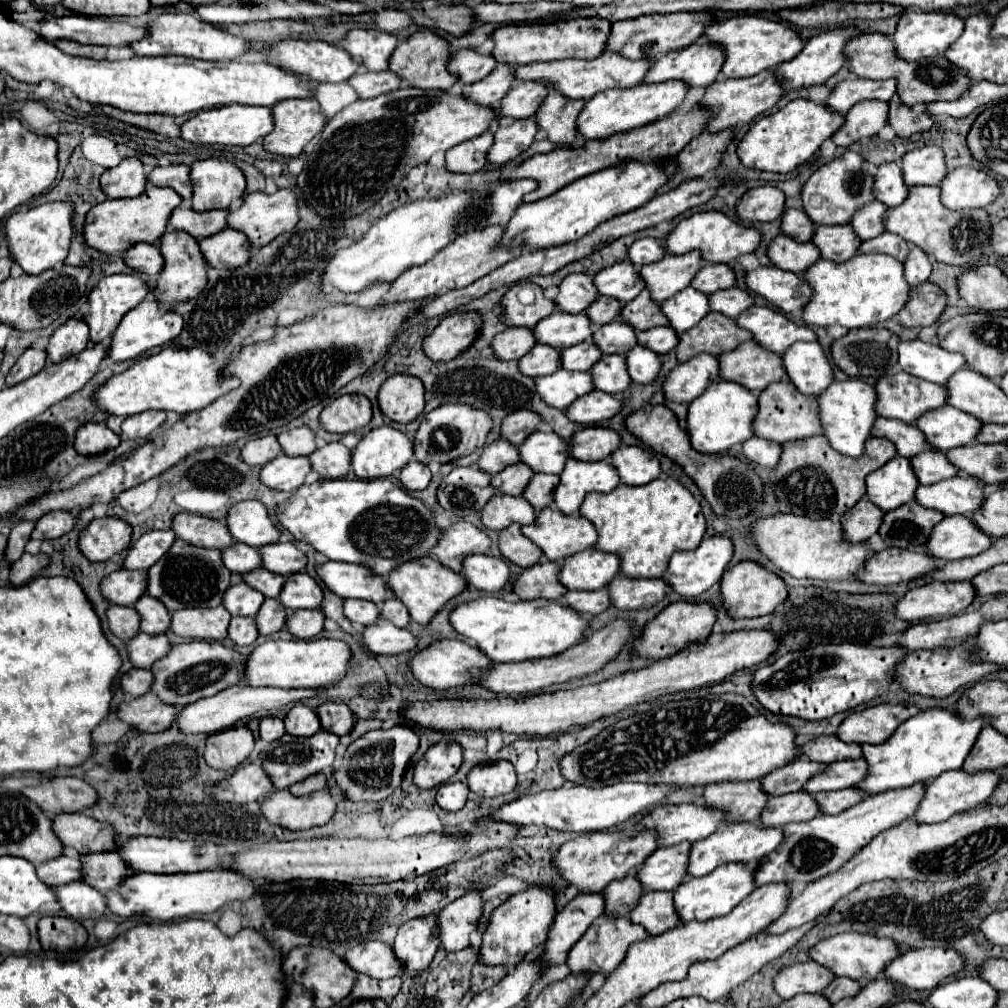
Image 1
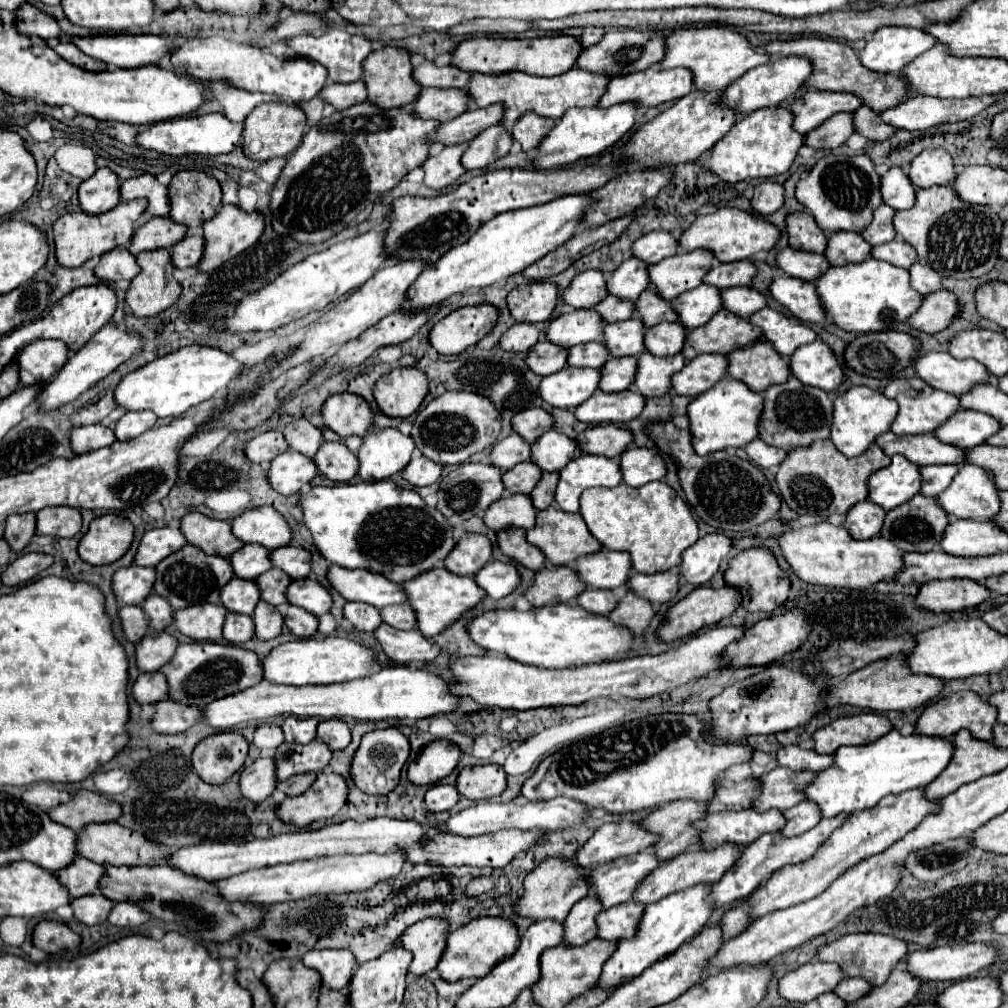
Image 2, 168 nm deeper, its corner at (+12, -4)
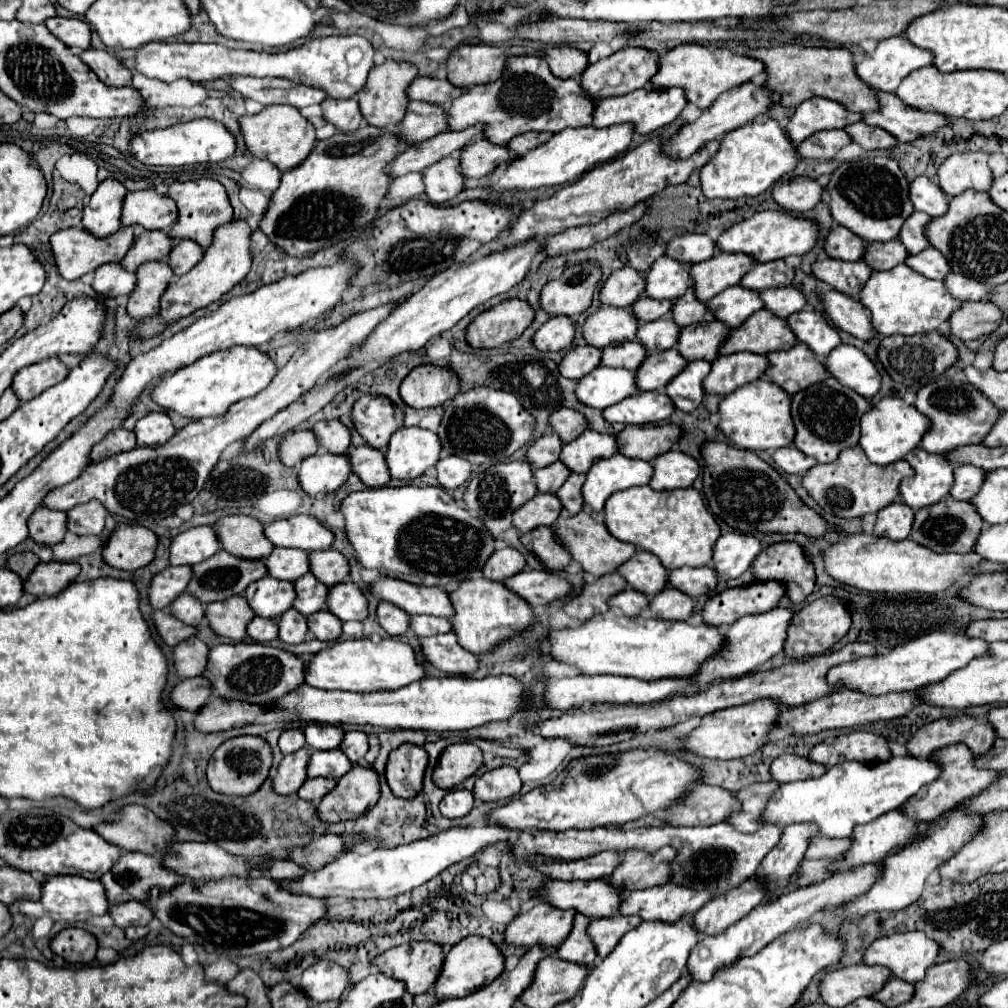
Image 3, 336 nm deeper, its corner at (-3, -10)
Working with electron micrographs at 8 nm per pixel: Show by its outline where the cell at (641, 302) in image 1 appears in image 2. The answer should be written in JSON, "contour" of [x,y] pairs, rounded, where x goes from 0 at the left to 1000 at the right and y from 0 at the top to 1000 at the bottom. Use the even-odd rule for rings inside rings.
{"contour":[[[648,285],[642,287],[640,291],[636,291],[630,305],[632,305],[632,311],[634,311],[636,318],[640,320],[640,324],[648,324],[658,318],[672,318],[672,314],[674,314],[670,311],[670,307],[666,305],[666,301],[660,299]]]}

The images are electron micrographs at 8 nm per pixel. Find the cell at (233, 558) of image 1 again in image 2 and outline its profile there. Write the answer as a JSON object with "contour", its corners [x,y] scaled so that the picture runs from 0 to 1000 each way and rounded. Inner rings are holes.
{"contour":[[[245,539],[235,549],[229,551],[229,561],[235,572],[243,574],[255,574],[259,568],[267,566],[271,563],[267,545],[257,539]]]}

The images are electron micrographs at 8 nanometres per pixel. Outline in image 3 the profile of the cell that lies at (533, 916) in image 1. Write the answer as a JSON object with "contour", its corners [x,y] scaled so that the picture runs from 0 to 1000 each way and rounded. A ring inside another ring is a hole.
{"contour":[[[466,928],[462,932],[458,932],[456,936],[452,936],[446,945],[440,951],[440,959],[438,965],[431,977],[433,989],[435,991],[448,991],[448,989],[462,989],[464,985],[470,985],[472,981],[476,981],[478,977],[484,977],[486,973],[490,973],[494,967],[500,965],[500,955],[502,949],[498,945],[498,941],[494,938],[490,938],[486,932],[482,930],[474,930],[474,928]]]}

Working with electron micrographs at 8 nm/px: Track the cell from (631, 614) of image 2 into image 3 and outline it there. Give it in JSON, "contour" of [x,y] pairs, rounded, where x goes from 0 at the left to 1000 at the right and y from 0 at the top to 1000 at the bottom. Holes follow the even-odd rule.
{"contour":[[[661,582],[653,590],[645,592],[645,606],[649,612],[659,616],[681,616],[688,606],[688,594]]]}

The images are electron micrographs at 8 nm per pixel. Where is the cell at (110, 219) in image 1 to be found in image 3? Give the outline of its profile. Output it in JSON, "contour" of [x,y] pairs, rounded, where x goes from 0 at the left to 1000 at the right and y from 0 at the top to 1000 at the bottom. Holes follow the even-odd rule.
{"contour":[[[69,225],[69,227],[62,227],[62,229],[54,231],[50,235],[50,245],[54,249],[54,257],[56,257],[56,263],[60,267],[60,273],[67,279],[73,279],[89,269],[95,269],[103,261],[121,259],[123,253],[127,251],[127,247],[131,245],[133,237],[135,237],[133,225],[119,225],[113,233],[107,233],[107,235],[93,235],[85,227]]]}

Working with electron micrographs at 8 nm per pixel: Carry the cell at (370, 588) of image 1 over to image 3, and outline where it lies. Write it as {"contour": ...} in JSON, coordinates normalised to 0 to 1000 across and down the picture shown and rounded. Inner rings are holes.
{"contour":[[[377,572],[367,580],[367,588],[377,596],[387,596],[405,610],[433,610],[448,612],[448,598],[444,588],[437,582],[417,582],[401,578],[399,574]]]}

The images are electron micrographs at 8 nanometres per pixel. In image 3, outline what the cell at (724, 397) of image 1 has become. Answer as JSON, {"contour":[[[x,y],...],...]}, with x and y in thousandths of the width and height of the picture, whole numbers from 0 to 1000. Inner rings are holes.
{"contour":[[[754,374],[742,382],[732,384],[724,392],[720,392],[714,402],[714,420],[712,426],[732,443],[742,447],[760,447],[774,445],[784,441],[788,436],[788,420],[784,414],[784,392],[776,388],[772,382]]]}

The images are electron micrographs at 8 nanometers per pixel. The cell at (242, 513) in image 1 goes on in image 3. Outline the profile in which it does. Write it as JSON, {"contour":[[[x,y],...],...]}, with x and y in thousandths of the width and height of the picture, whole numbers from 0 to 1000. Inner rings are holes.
{"contour":[[[292,511],[288,515],[274,515],[262,523],[262,531],[272,543],[284,541],[312,541],[302,543],[302,547],[325,545],[329,539],[329,529],[308,511]]]}

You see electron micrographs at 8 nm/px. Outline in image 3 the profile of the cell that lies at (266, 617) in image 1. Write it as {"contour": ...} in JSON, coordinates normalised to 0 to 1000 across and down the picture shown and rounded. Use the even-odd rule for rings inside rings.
{"contour":[[[288,604],[282,610],[278,610],[276,622],[278,622],[276,634],[282,638],[294,640],[294,638],[300,638],[304,634],[304,626],[306,626],[304,612],[298,610],[294,604]]]}

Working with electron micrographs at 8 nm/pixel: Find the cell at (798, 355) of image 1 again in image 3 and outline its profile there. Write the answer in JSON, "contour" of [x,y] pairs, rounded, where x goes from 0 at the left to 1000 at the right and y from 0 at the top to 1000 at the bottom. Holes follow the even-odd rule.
{"contour":[[[831,342],[815,358],[819,368],[837,384],[855,394],[867,394],[873,386],[873,370],[867,360],[847,342]]]}

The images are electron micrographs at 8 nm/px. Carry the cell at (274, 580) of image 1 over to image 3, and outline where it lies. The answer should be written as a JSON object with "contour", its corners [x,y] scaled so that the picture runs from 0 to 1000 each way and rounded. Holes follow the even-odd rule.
{"contour":[[[304,568],[298,574],[294,574],[292,582],[294,582],[294,598],[290,602],[298,606],[302,612],[321,604],[325,582],[317,578],[310,568]]]}

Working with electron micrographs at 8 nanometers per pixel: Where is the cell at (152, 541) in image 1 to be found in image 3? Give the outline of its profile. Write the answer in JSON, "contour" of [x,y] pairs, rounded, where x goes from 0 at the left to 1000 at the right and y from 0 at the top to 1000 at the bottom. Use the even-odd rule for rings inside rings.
{"contour":[[[190,523],[171,533],[169,539],[169,561],[192,561],[218,547],[210,523]]]}

